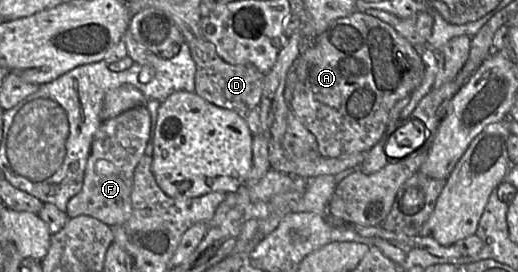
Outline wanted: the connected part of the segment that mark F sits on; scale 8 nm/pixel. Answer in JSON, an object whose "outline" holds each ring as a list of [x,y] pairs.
{"outline":[[[145,106],[132,108],[101,122],[91,144],[82,189],[67,203],[65,213],[69,218],[87,215],[112,227],[130,217],[134,170],[144,155],[150,124],[150,113]]]}

